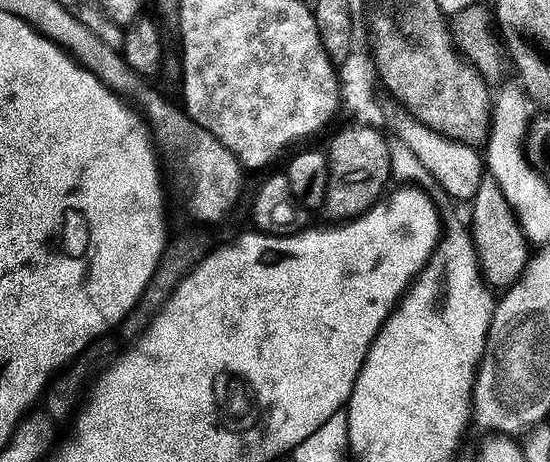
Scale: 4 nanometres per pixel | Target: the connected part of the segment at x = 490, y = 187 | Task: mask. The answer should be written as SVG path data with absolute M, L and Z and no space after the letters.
M486 177L480 182L480 188L470 201L470 207L472 207L470 234L476 250L476 259L480 262L481 276L489 288L507 289L524 272L530 258L530 245L522 233L520 224L516 222L512 206L506 201L495 179Z

